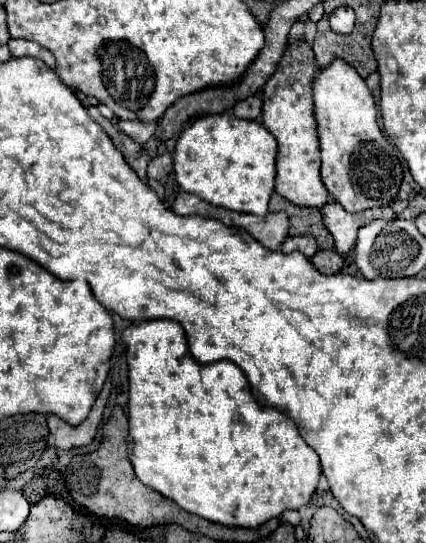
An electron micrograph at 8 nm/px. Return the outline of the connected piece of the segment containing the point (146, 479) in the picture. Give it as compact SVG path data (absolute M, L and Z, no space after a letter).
M153 319L153 321L143 321L139 325L131 325L123 331L121 341L125 345L125 357L127 357L127 365L129 365L129 403L127 403L129 445L131 445L129 459L135 469L135 475L139 477L139 481L143 485L159 491L163 497L173 499L185 511L195 513L195 515L209 519L213 523L227 525L227 527L259 527L267 519L279 517L285 509L299 509L301 505L305 505L311 499L311 493L315 491L319 475L321 475L317 453L303 441L303 437L297 431L297 425L285 413L281 413L273 407L263 407L253 399L247 379L237 365L233 365L231 361L217 361L217 363L209 363L209 365L197 363L189 353L189 345L187 345L183 327L169 319Z

